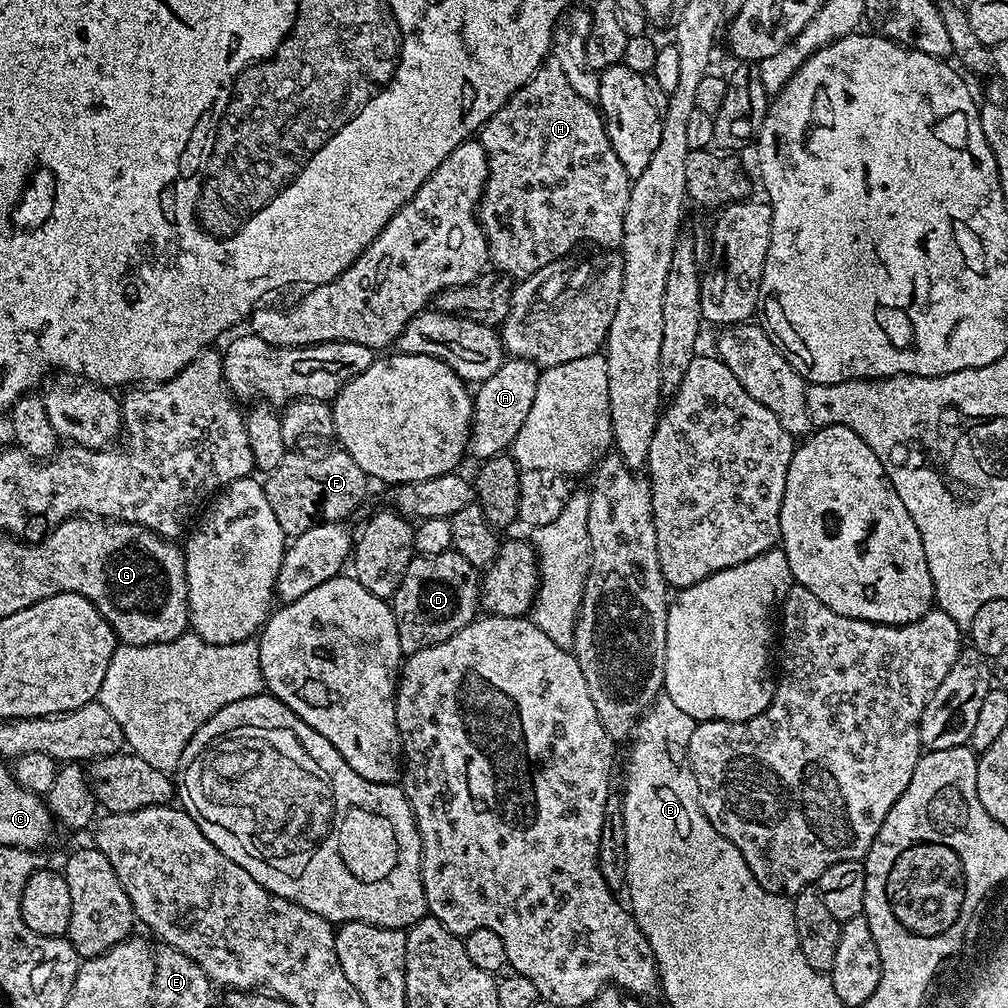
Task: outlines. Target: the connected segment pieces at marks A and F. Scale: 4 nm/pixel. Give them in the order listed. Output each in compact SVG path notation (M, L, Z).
M505 359L504 365L490 378L479 381L472 401L472 438L471 455L483 462L492 456L499 456L511 449L518 430L522 430L522 422L526 422L526 414L530 414L530 406L534 406L534 394L538 390L541 369L530 360Z
M300 450L289 451L288 455L278 462L278 466L273 472L267 473L263 481L266 502L270 502L270 510L274 510L274 518L278 518L278 526L282 526L285 537L295 538L301 536L306 530L310 530L323 517L328 522L344 522L348 515L359 506L364 500L364 495L368 492L370 478L346 454L343 450L335 450L329 456L307 456Z

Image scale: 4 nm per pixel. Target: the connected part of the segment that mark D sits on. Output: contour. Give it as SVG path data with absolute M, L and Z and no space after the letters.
M455 550L434 554L433 556L413 555L410 566L406 566L406 574L402 574L402 586L391 598L392 613L398 626L398 642L401 653L405 657L410 657L418 650L434 646L438 642L446 642L458 630L465 628L467 624L477 619L480 607L480 582L481 577L478 570L462 554Z

